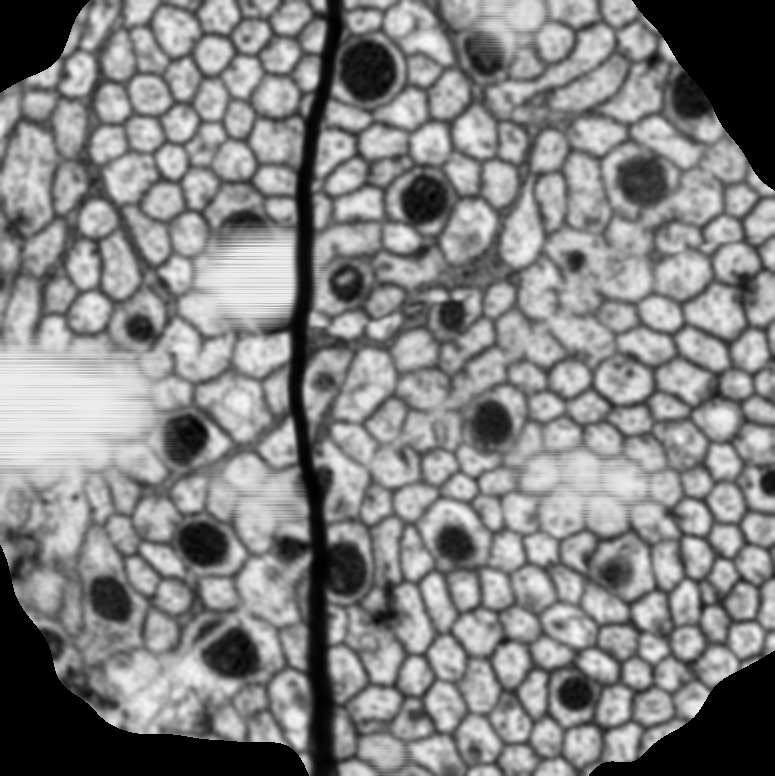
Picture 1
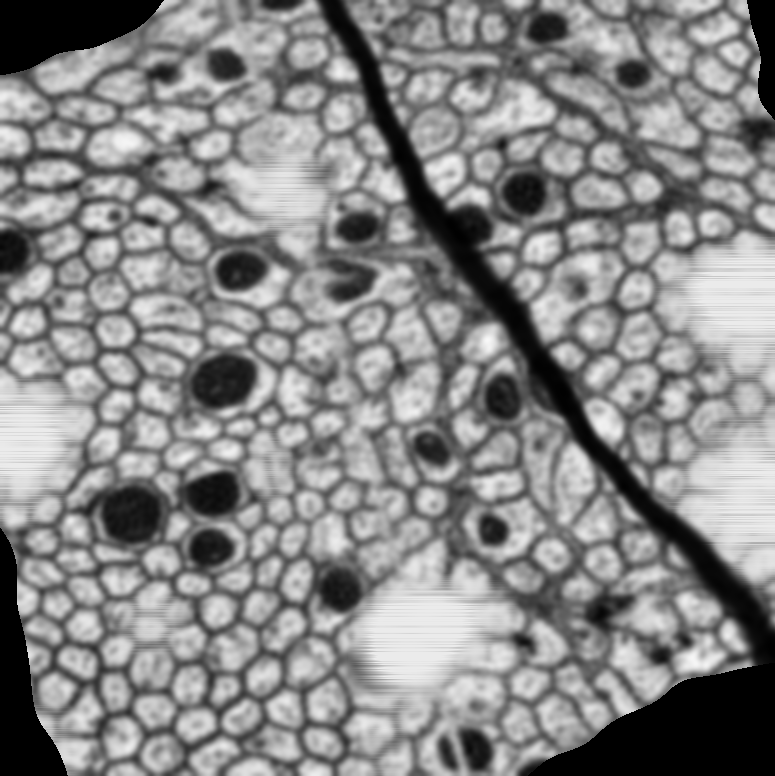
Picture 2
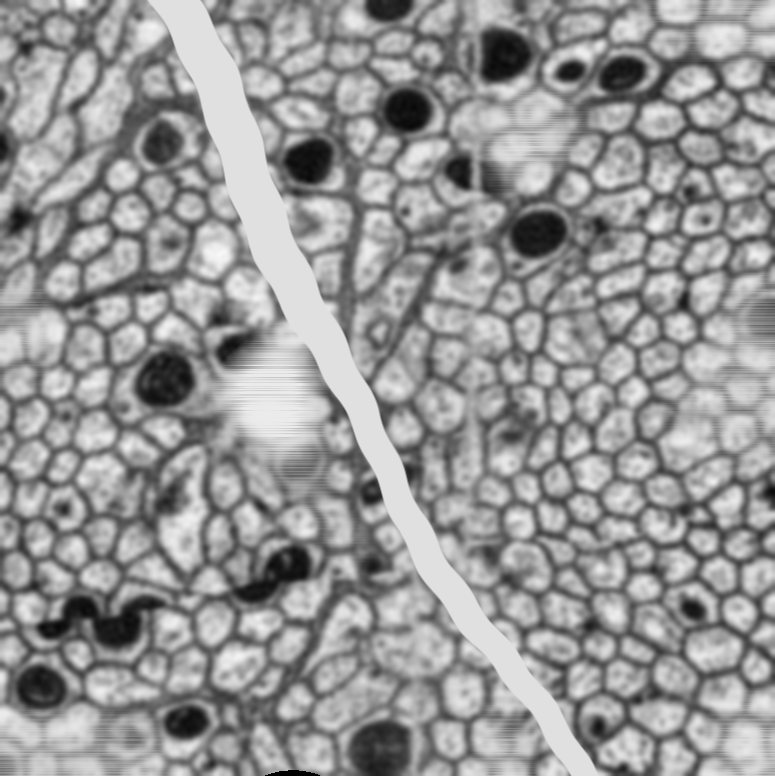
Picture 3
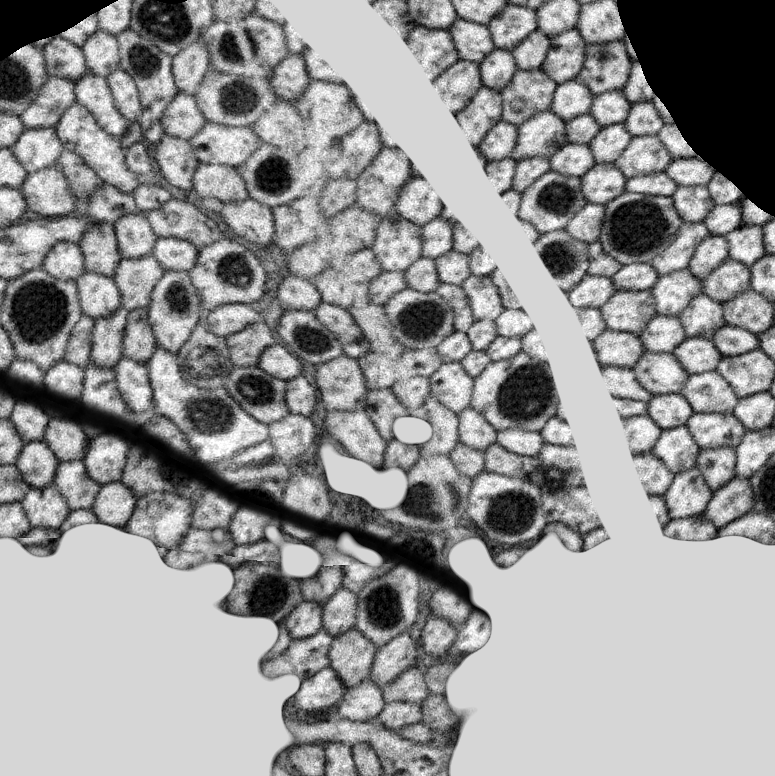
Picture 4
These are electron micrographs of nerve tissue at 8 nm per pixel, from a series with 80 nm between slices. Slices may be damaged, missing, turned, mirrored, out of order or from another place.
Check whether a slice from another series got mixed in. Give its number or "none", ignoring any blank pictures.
none

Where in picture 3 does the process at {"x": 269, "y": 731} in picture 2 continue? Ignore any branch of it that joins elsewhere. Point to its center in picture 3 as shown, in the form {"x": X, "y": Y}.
{"x": 600, "y": 717}

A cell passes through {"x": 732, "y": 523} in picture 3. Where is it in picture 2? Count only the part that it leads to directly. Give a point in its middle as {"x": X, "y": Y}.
{"x": 87, "y": 593}

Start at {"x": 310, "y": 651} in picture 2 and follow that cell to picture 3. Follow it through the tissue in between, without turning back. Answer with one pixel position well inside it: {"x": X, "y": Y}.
{"x": 554, "y": 646}

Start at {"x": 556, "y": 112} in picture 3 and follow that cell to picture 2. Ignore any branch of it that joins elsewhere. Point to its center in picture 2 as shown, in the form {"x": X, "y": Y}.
{"x": 210, "y": 146}

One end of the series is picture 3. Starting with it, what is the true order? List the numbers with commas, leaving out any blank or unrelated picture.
3, 1, 4, 2

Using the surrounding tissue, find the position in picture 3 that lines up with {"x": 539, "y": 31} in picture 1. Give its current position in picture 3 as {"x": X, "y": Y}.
{"x": 198, "y": 775}

